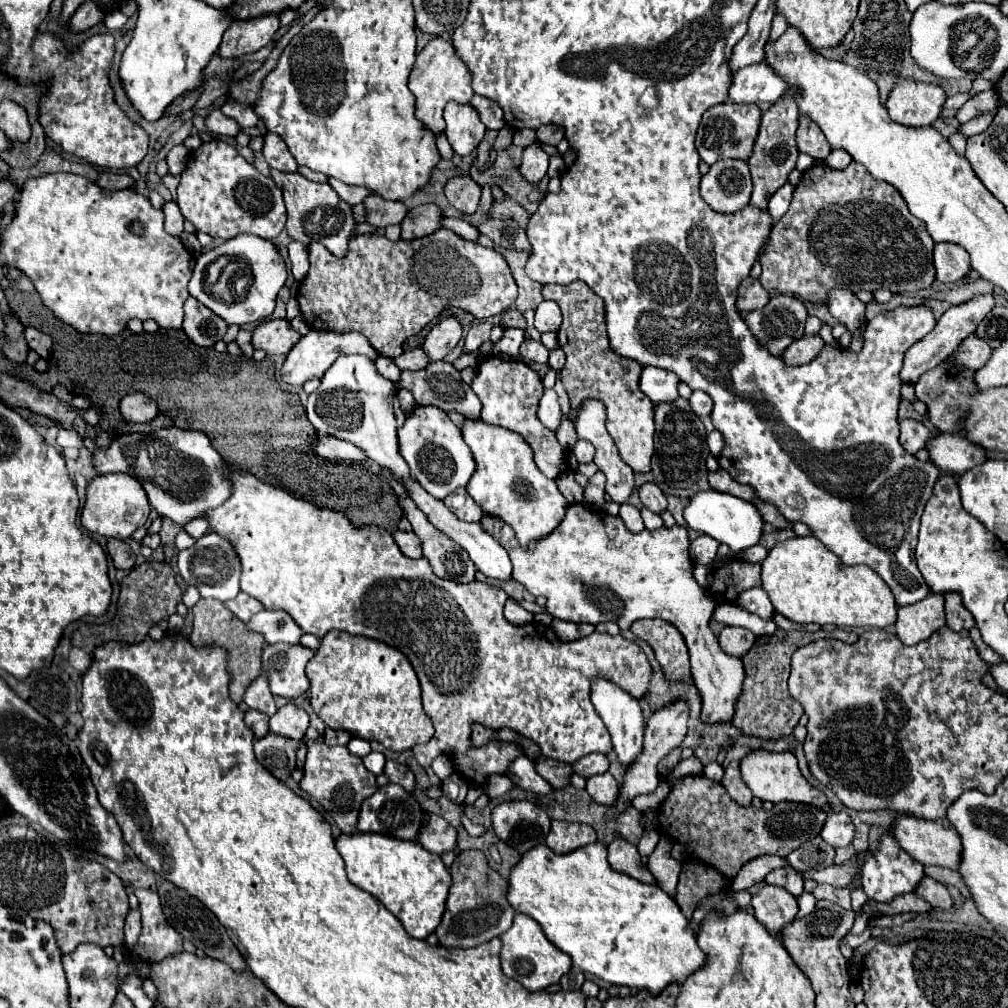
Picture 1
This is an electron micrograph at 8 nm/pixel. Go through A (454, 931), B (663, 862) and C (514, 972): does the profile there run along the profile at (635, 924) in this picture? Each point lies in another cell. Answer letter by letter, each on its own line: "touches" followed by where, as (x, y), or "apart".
A: touches (507, 898)
B: touches (664, 890)
C: touches (546, 936)

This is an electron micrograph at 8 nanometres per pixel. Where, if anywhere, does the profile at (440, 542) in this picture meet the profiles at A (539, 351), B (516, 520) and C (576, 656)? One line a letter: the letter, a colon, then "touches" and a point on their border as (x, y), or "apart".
A: apart
B: apart
C: touches (441, 576)

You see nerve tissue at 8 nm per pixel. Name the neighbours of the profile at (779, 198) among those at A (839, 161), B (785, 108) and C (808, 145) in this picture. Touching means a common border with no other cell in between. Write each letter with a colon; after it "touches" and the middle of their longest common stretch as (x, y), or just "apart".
A: apart
B: touches (774, 193)
C: apart

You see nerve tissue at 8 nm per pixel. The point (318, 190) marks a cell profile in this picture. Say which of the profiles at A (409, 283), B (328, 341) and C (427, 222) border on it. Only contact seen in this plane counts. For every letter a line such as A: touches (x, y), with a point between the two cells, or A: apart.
A: touches (329, 250)
B: apart
C: apart

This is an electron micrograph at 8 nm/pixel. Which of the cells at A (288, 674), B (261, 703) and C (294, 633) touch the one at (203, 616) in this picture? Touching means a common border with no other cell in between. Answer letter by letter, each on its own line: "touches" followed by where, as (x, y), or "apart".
A: touches (261, 658)
B: touches (250, 684)
C: touches (256, 632)

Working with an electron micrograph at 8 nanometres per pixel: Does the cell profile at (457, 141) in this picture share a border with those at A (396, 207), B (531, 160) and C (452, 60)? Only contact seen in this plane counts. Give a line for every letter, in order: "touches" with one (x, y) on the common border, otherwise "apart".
A: apart
B: apart
C: touches (446, 105)

